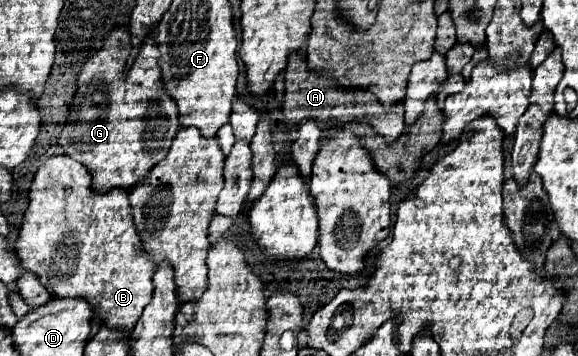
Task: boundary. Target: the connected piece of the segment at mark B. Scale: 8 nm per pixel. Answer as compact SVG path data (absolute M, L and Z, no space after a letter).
M54 155L36 171L28 197L30 205L16 241L16 251L24 269L36 273L52 297L84 297L94 311L100 313L104 325L132 329L152 297L152 275L156 265L142 249L142 239L134 227L132 207L128 203L128 191L116 187L98 193L92 189L92 173L82 163L68 155Z

